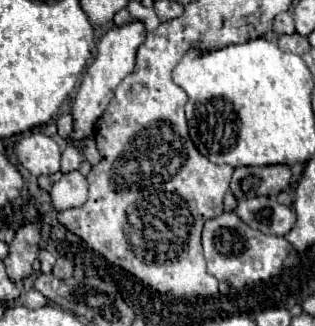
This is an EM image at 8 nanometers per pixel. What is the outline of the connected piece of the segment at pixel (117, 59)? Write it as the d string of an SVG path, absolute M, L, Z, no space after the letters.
M134 20L122 28L112 28L108 34L102 36L98 42L98 54L94 62L86 68L84 80L80 84L80 90L76 94L74 106L72 106L72 116L74 116L74 130L70 132L70 138L76 140L78 144L86 138L94 138L94 124L100 120L104 114L110 98L114 96L116 86L122 82L124 76L128 76L134 70L134 60L136 60L136 48L144 42L146 38L146 28L142 22Z

